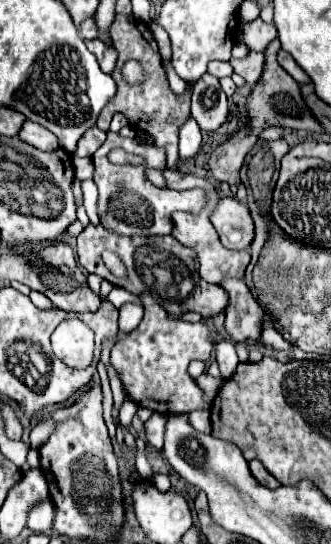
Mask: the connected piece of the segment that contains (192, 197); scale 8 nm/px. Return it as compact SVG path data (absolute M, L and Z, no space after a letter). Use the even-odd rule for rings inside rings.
M107 132L105 144L93 154L93 164L95 164L95 174L93 180L99 188L99 218L101 224L107 230L113 230L123 236L133 236L133 234L171 234L171 214L178 210L184 210L198 214L201 206L206 203L206 196L203 190L191 190L191 192L177 192L177 190L163 190L151 184L145 178L145 168L165 168L165 150L157 146L143 146L137 140L123 138L117 132ZM123 148L131 154L137 154L143 158L143 164L139 166L115 166L109 162L109 150Z

